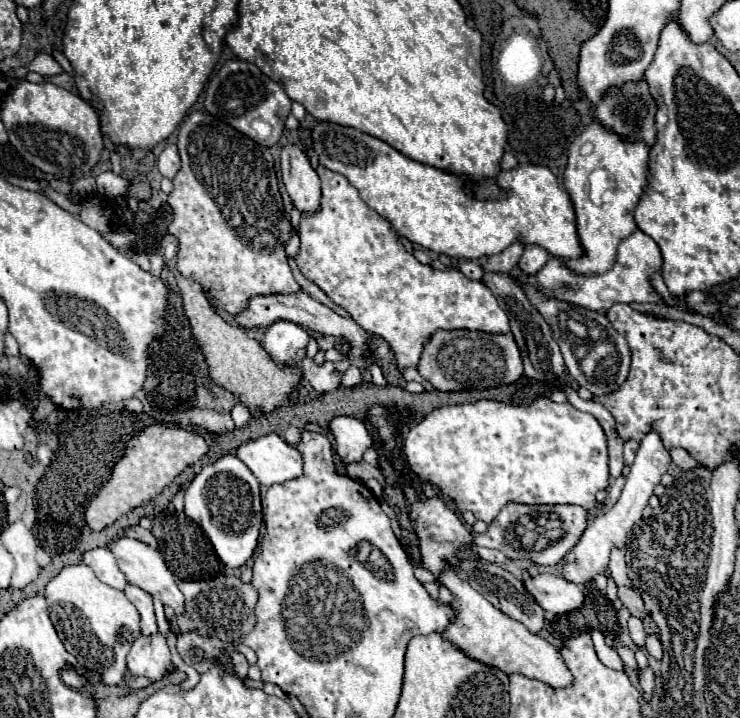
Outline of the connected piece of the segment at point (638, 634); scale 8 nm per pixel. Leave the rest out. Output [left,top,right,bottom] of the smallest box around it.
[628,617,646,647]

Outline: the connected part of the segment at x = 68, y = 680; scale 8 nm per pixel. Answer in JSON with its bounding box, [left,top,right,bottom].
[62,667,88,689]

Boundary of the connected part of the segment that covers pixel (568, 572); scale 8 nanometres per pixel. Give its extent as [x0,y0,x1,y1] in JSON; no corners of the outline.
[558,429,670,585]

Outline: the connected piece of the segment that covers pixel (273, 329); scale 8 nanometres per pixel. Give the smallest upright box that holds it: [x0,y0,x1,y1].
[264,321,310,367]

